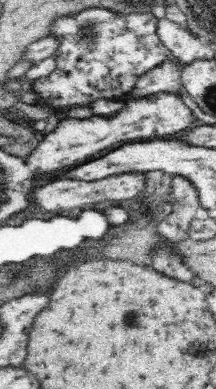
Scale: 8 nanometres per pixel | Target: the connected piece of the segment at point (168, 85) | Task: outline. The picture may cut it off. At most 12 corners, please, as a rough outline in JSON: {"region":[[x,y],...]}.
{"region":[[163,61],[140,75],[124,101],[156,93],[187,92],[184,64]]}

